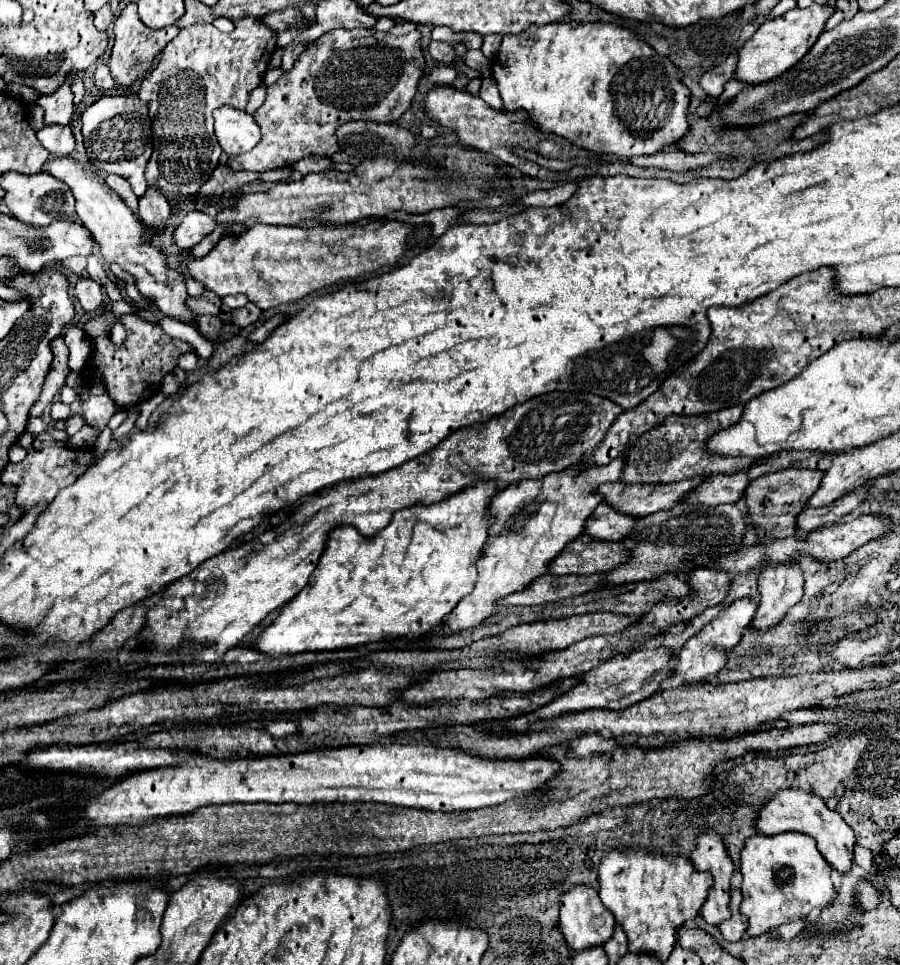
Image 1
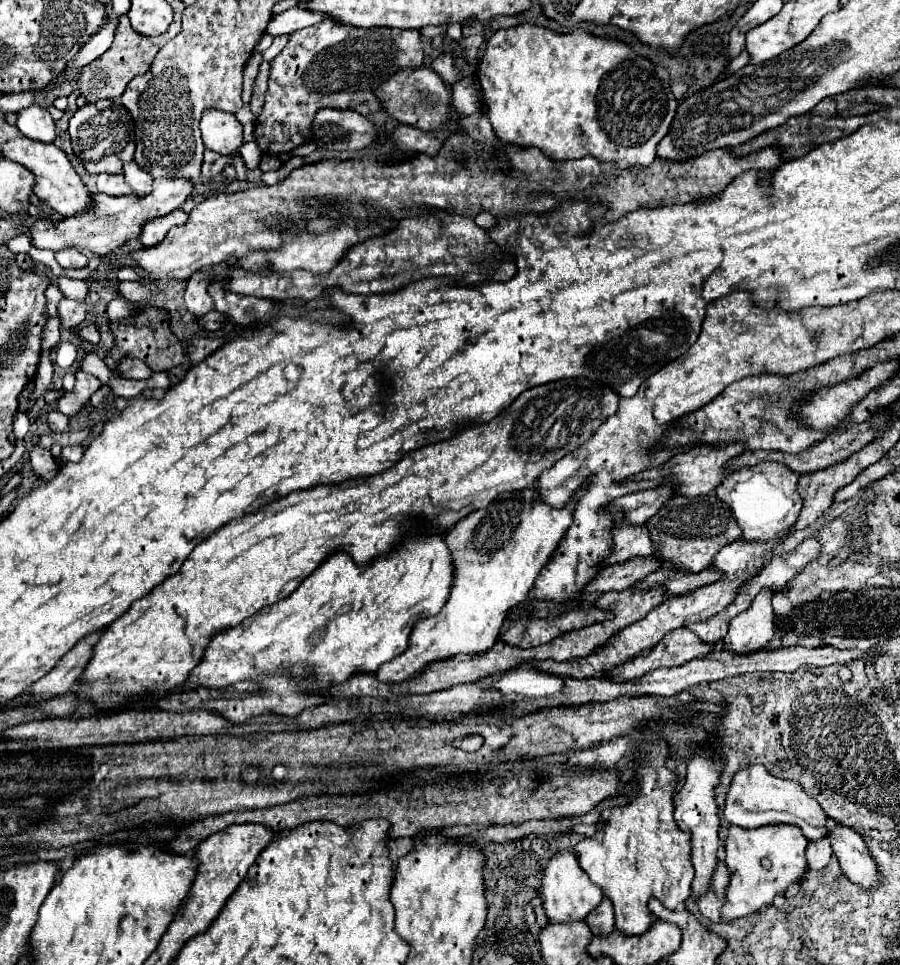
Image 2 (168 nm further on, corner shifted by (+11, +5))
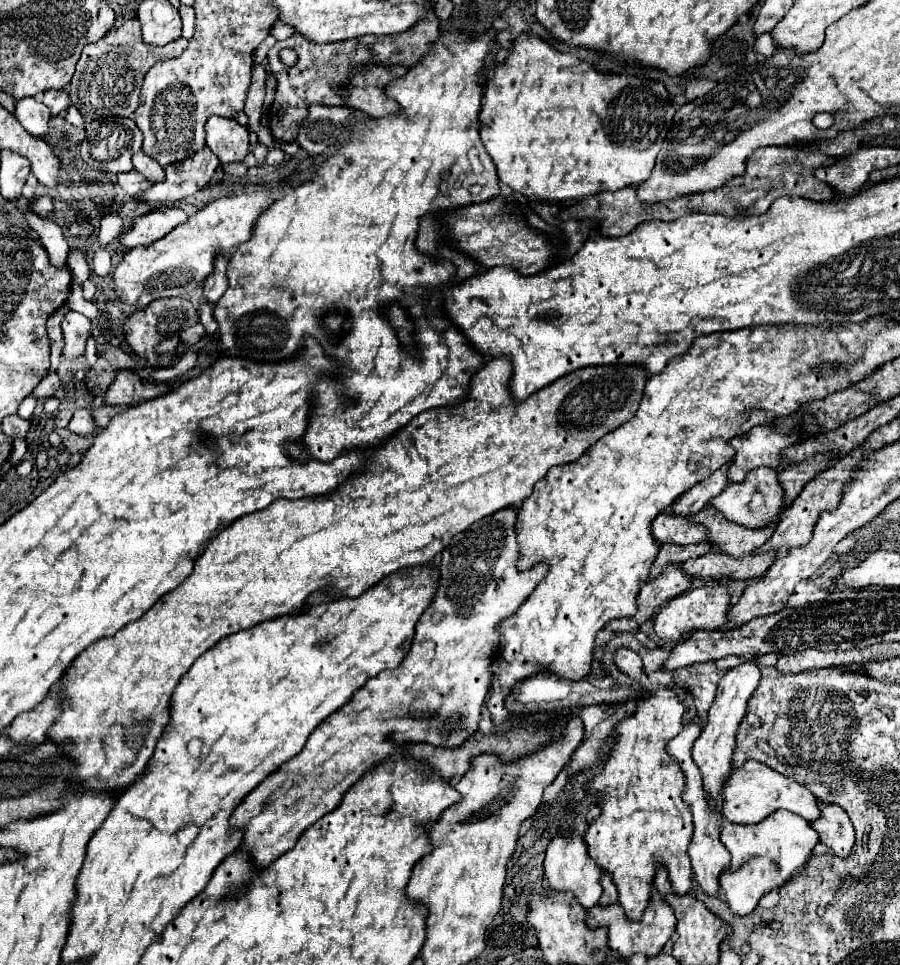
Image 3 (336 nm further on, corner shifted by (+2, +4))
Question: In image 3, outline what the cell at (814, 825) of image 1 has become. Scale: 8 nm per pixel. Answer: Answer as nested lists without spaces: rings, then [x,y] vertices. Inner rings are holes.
[[[747,760],[741,768],[731,770],[731,774],[727,776],[721,788],[721,800],[723,800],[721,804],[723,816],[735,824],[757,824],[763,818],[767,818],[771,812],[781,808],[803,816],[807,822],[819,818],[817,798],[805,786],[799,786],[799,782],[785,778],[783,774],[755,760]]]

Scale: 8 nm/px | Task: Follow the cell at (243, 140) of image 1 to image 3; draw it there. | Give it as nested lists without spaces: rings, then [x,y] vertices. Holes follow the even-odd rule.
[[[211,116],[205,124],[207,146],[225,162],[241,162],[249,154],[249,132],[233,118]]]

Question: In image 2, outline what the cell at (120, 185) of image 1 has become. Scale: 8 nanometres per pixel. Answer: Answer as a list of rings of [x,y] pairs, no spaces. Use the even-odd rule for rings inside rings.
[[[98,175],[98,191],[106,195],[128,195],[130,187],[124,183],[122,175]]]

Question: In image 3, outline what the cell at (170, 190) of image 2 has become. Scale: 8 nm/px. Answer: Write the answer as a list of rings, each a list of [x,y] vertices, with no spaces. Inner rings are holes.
[[[205,146],[203,152],[193,152],[187,160],[165,166],[165,180],[147,188],[141,198],[149,202],[181,200],[205,188],[213,172],[219,166],[219,158]]]

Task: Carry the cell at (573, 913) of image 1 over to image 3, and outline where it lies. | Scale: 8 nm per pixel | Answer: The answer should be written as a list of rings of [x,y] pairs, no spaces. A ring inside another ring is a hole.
[[[557,832],[557,836],[549,842],[545,852],[545,878],[549,888],[555,892],[569,890],[581,902],[583,908],[591,908],[601,898],[601,884],[599,884],[601,868],[587,856],[587,844],[579,832]]]

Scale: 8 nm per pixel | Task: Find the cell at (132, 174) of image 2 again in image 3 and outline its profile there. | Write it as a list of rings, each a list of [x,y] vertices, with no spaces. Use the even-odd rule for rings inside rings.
[[[139,150],[135,156],[133,156],[133,164],[135,164],[135,170],[137,172],[141,172],[143,176],[147,176],[151,182],[159,182],[161,180],[161,170],[163,170],[163,166],[155,160],[155,158],[151,158],[151,156],[147,156],[143,150]]]

